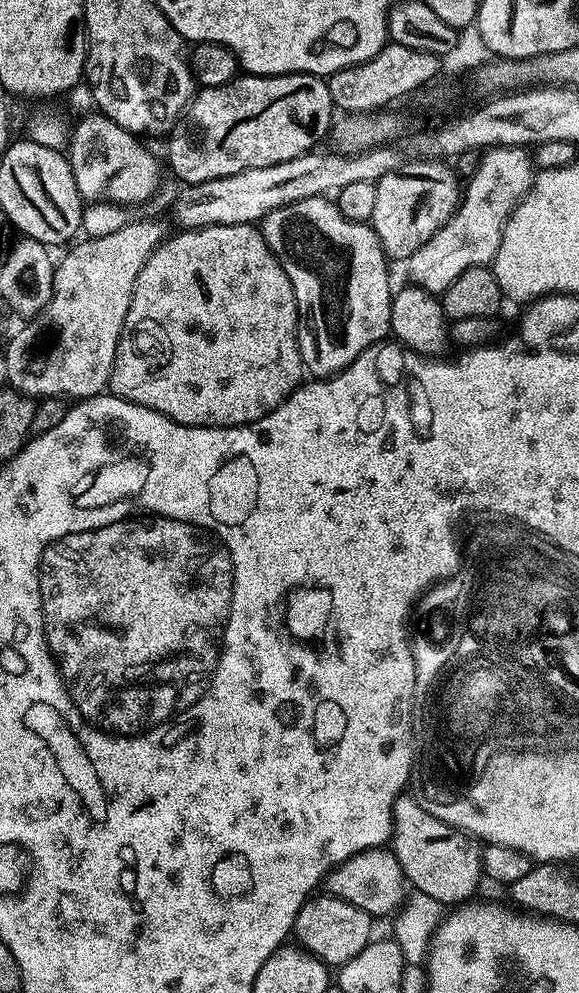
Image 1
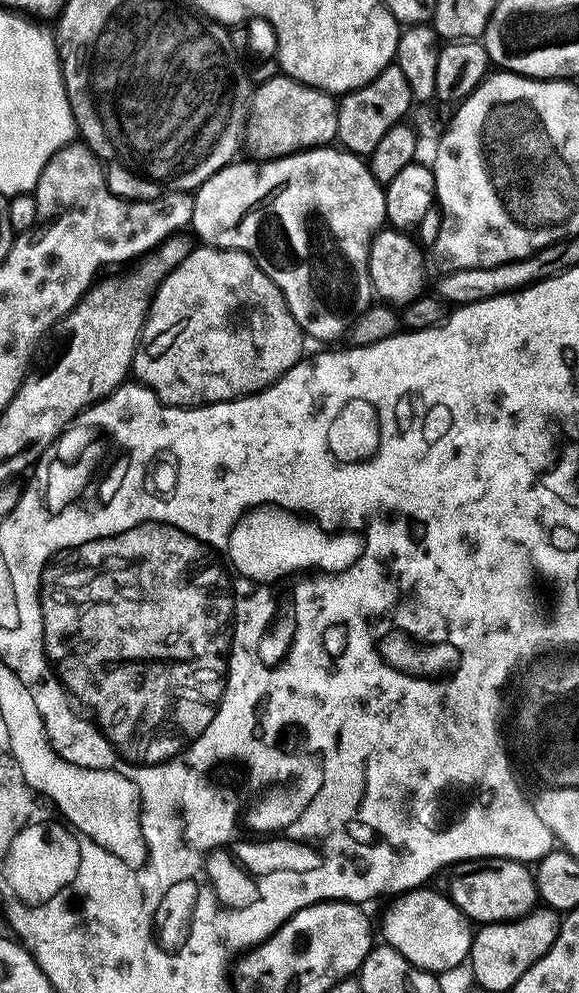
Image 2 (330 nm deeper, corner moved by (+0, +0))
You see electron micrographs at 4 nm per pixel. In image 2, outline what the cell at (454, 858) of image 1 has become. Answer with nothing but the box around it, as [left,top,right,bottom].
[447,860,537,925]

